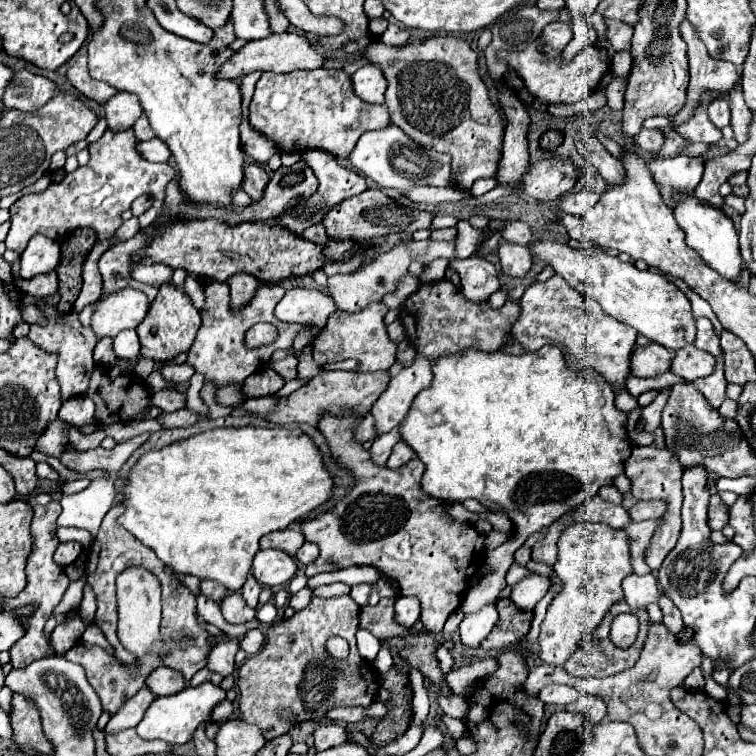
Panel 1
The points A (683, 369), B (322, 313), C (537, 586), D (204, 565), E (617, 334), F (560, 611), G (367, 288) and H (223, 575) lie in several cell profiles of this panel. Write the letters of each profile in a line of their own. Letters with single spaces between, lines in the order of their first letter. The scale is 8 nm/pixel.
A
B
C
D H
E
F
G

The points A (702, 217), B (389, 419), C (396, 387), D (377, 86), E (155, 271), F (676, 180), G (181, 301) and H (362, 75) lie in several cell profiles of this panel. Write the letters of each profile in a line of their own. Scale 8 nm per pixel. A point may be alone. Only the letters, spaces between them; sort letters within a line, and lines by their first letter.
A
B C
D H
E
F
G

